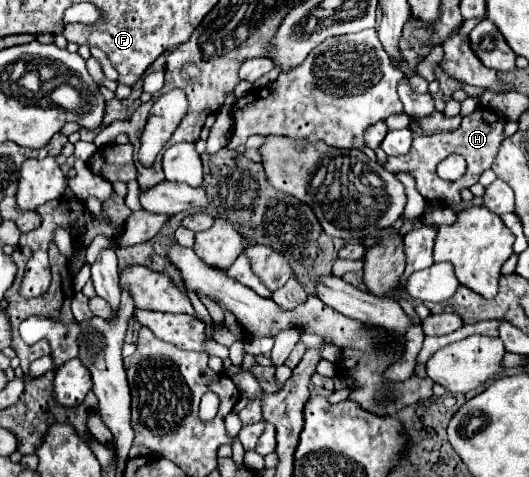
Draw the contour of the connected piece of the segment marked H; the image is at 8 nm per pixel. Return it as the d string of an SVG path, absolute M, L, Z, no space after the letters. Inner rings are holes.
M478 107L472 115L462 117L462 123L456 131L440 131L440 133L432 133L432 135L424 135L424 131L420 129L420 123L416 119L410 121L410 129L414 133L414 141L412 141L412 149L404 155L404 157L388 157L388 161L384 163L384 169L388 169L390 173L396 171L408 171L416 177L416 185L418 191L426 197L426 201L438 199L438 197L446 197L446 201L450 205L460 201L460 189L462 187L472 187L474 183L478 183L478 177L484 169L490 169L494 155L498 151L498 145L502 143L502 129L504 129L504 119L498 117L492 109L486 107ZM448 155L462 155L468 163L464 177L460 177L458 181L446 181L440 179L436 173L436 165L446 159Z

